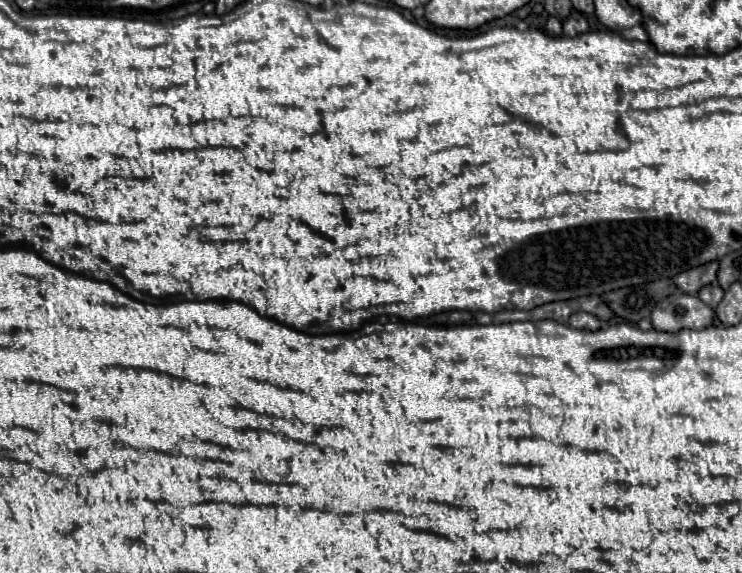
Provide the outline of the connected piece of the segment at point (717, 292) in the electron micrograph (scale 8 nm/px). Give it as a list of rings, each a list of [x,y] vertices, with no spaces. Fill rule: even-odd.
[[[708,284],[706,288],[702,288],[702,290],[698,292],[698,298],[700,298],[704,304],[708,304],[710,308],[716,308],[718,302],[722,300],[722,296],[724,296],[724,290],[722,290],[718,284]]]

